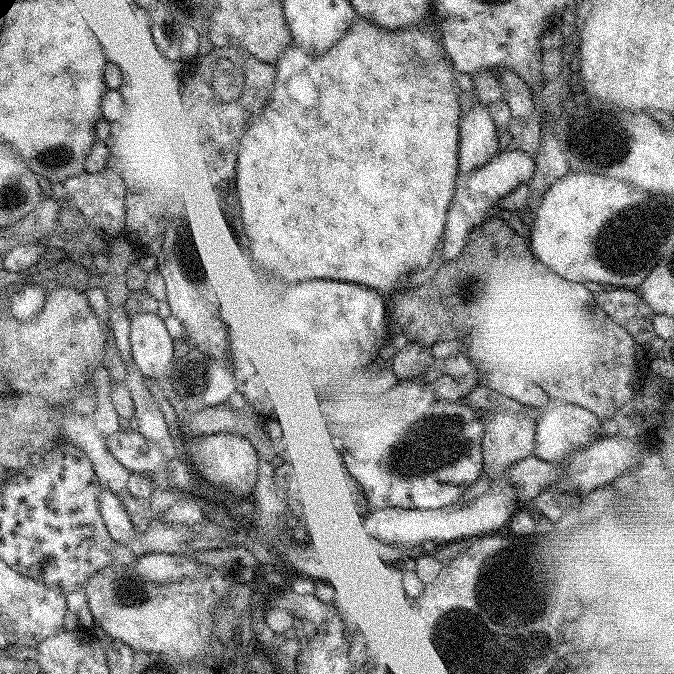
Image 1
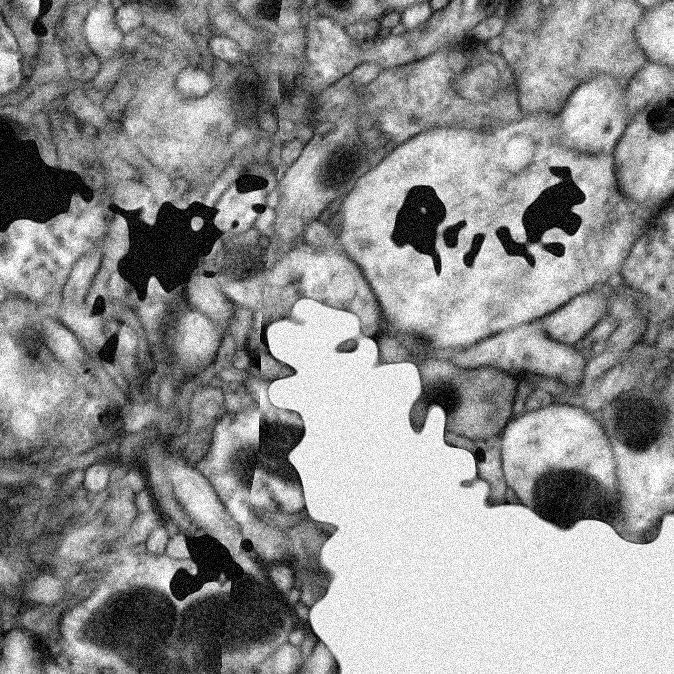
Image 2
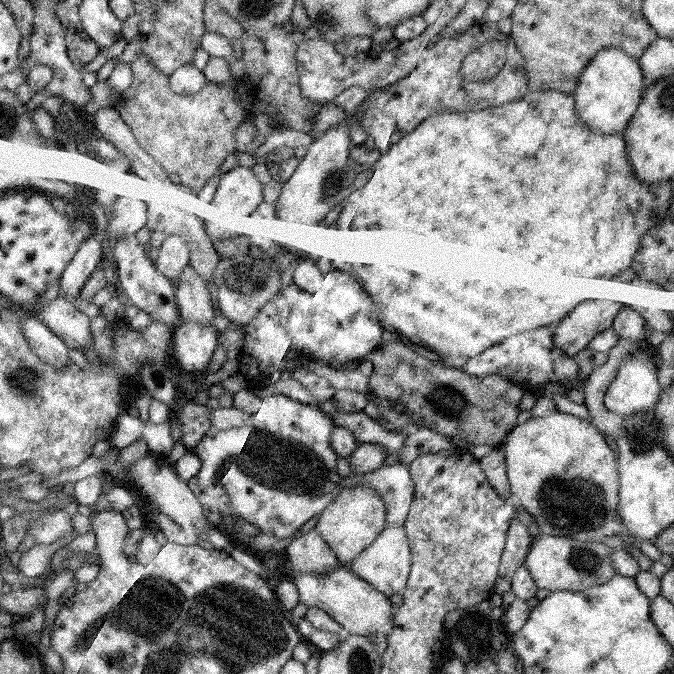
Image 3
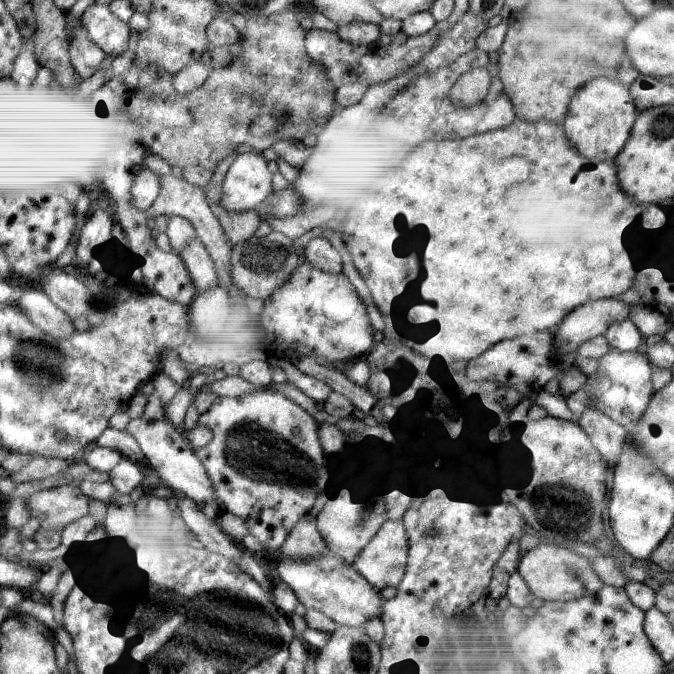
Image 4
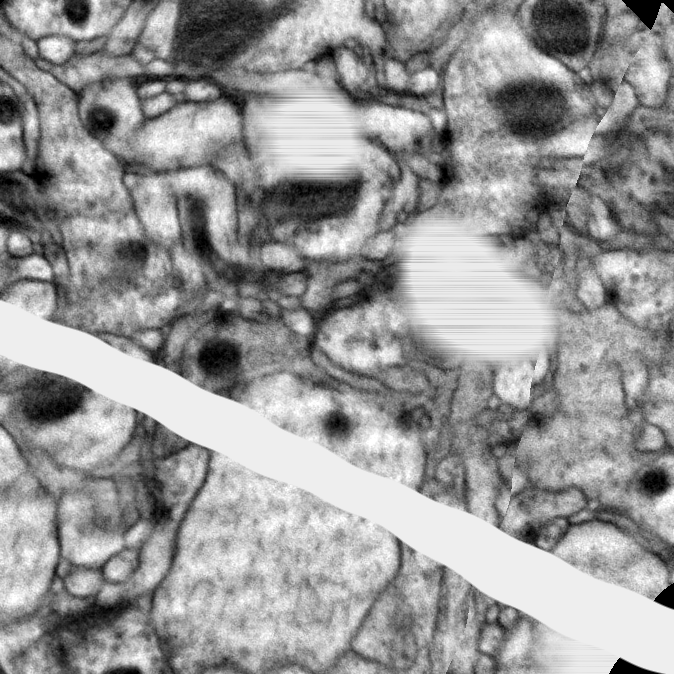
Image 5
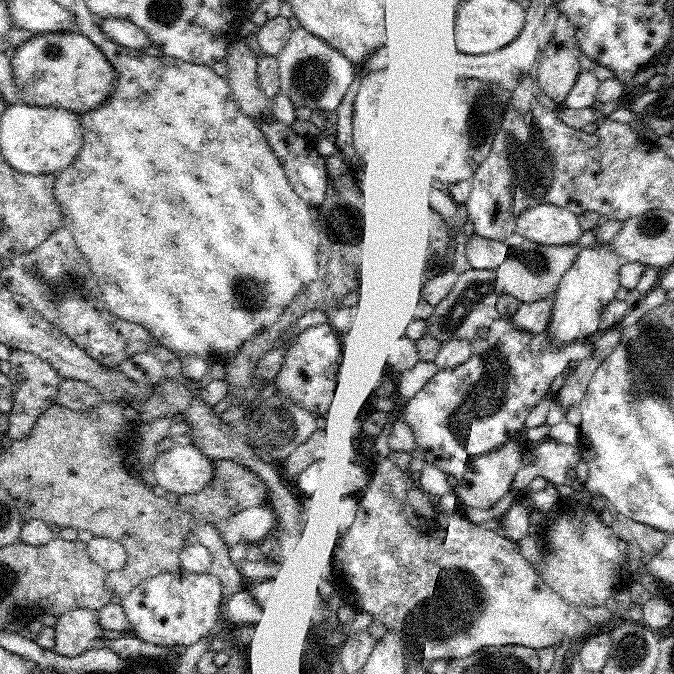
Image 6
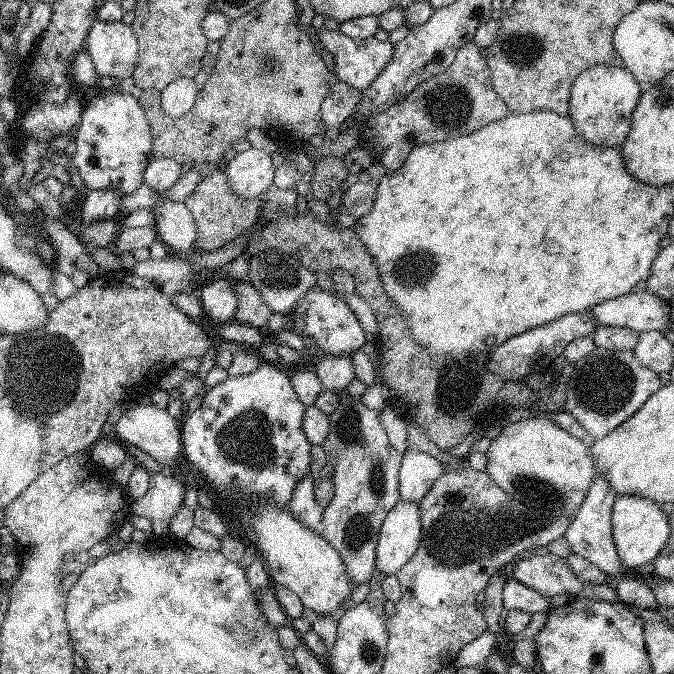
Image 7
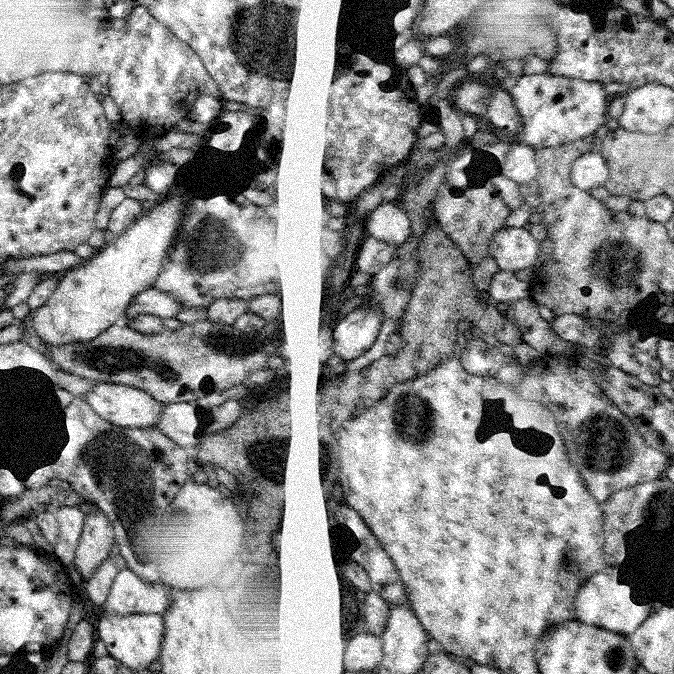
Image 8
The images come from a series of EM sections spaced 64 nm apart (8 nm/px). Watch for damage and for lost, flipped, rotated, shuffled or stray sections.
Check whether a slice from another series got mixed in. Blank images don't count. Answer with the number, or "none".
none

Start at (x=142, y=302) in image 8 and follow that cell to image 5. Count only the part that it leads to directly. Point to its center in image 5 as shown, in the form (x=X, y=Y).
(x=234, y=162)

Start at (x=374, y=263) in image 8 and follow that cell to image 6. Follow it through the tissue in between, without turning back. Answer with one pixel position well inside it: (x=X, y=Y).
(x=319, y=445)

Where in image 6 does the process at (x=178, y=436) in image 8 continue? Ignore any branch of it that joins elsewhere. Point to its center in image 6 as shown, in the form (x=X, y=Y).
(x=484, y=253)

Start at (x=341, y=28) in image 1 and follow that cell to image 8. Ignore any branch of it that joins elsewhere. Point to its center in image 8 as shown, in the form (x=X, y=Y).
(x=616, y=599)

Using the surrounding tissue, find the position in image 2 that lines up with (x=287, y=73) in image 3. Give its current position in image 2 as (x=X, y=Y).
(x=297, y=49)

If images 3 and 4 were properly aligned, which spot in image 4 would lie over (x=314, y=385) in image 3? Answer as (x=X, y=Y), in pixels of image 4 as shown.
(x=309, y=386)

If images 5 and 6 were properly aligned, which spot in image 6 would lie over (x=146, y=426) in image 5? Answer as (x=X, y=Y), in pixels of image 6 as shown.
(x=357, y=169)

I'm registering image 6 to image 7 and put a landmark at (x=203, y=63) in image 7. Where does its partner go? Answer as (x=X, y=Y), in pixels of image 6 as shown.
(x=74, y=539)

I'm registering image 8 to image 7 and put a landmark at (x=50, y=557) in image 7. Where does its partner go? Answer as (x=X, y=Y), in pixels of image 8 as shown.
(x=107, y=54)

